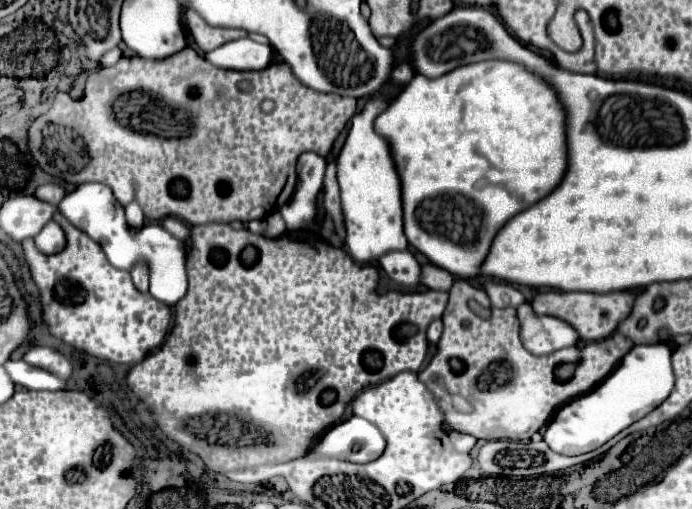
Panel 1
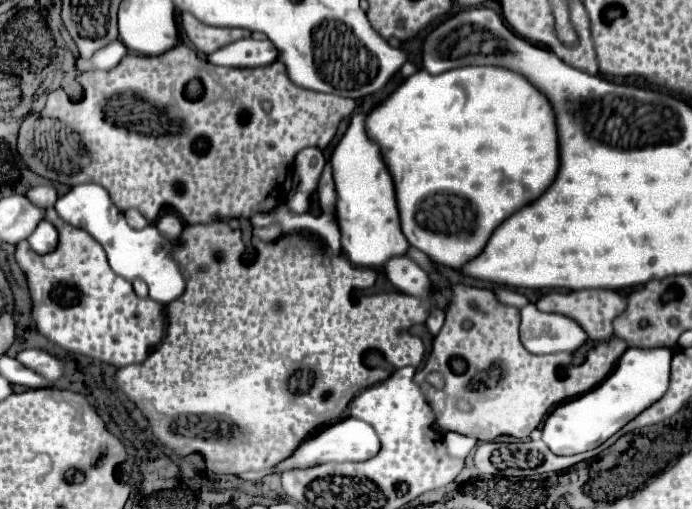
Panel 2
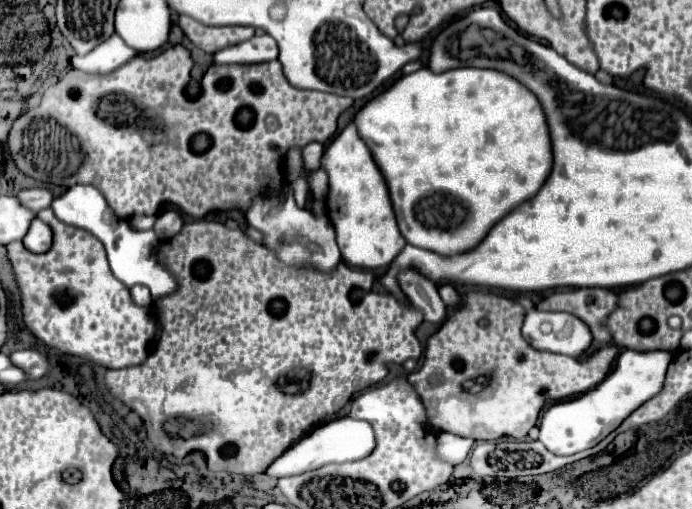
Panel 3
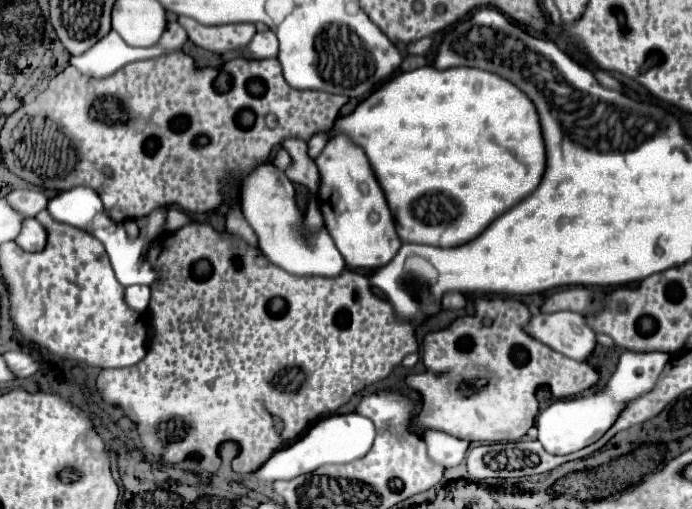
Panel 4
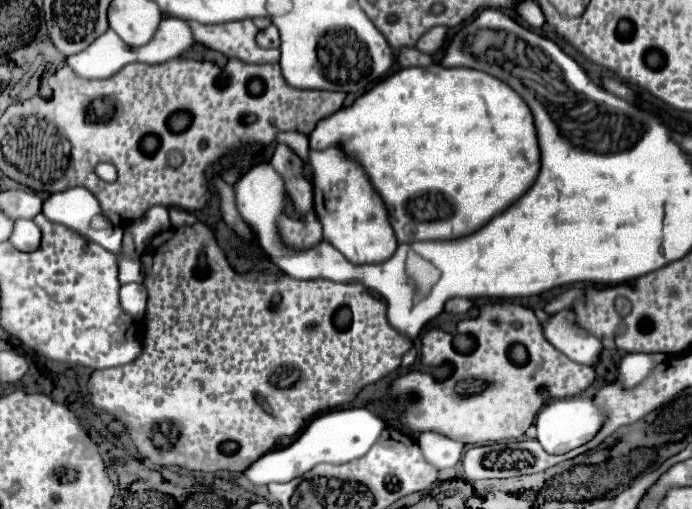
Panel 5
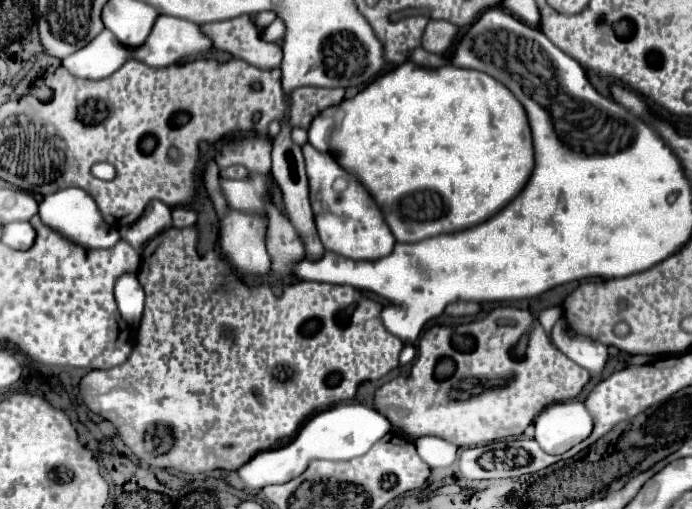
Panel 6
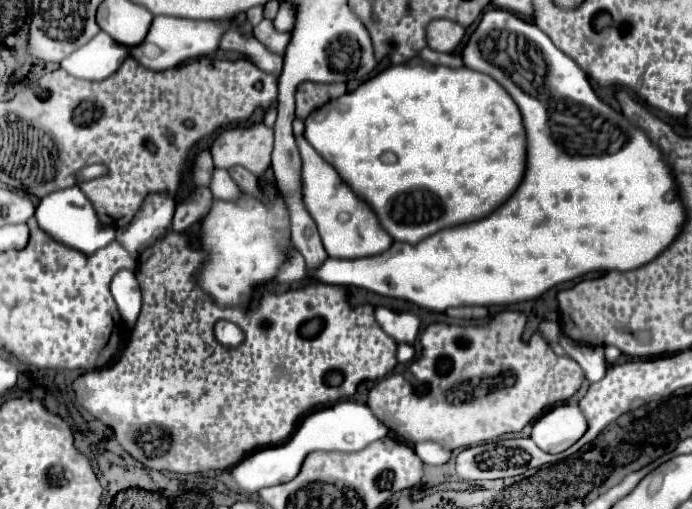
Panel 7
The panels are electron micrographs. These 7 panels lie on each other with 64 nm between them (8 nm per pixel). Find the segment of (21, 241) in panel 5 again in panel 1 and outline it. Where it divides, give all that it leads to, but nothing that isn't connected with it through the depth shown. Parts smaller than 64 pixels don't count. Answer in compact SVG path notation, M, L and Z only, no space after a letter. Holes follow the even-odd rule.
M52 220L48 222L40 234L34 236L34 242L38 246L40 252L44 254L56 254L56 252L62 252L62 248L66 246L66 238L64 238L64 232L62 228Z

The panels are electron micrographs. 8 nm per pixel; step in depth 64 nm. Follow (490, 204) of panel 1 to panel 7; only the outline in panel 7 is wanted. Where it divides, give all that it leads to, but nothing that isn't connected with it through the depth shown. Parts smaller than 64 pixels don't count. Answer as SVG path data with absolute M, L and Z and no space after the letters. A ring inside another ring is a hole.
M420 58L408 60L406 64L390 66L384 72L370 78L368 82L364 82L362 86L358 86L356 92L344 94L338 100L332 100L326 106L314 110L306 118L304 124L306 124L304 138L314 146L314 150L320 156L324 156L332 164L336 164L336 170L340 172L342 180L358 196L366 198L366 202L378 214L378 220L384 226L384 230L394 240L400 240L400 242L414 244L414 242L430 236L434 232L440 232L442 228L468 224L472 220L480 220L480 218L488 216L490 212L494 212L494 208L502 206L514 194L514 188L518 188L518 184L522 182L522 172L526 172L526 136L522 136L522 116L520 116L518 106L514 104L512 96L496 80L492 80L488 74L482 74L482 72L476 72L476 70L470 70L470 68L432 66L432 64L428 64Z

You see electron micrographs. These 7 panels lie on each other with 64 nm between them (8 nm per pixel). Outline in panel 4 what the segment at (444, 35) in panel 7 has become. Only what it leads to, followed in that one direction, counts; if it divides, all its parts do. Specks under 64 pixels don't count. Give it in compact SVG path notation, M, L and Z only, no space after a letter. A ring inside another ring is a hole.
M422 38L418 42L412 42L408 48L406 48L406 54L416 54L416 56L424 56L432 46L432 38Z

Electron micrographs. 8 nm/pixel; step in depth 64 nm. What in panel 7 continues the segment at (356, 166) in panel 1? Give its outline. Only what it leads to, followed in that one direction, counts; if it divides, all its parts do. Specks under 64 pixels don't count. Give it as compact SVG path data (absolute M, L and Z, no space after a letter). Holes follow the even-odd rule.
M304 136L296 138L302 156L302 194L308 212L314 216L322 244L332 258L366 258L378 256L394 242L390 234L380 226L374 210L342 182L340 174L330 162L326 162Z

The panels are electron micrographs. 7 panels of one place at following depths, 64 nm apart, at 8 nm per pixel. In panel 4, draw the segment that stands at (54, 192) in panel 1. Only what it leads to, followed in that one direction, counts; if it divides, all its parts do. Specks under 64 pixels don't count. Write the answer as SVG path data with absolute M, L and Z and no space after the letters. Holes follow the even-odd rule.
M28 188L28 190L14 190L8 196L8 202L12 204L14 210L22 212L26 218L36 216L40 210L44 210L48 206L48 196L44 190L40 188Z

